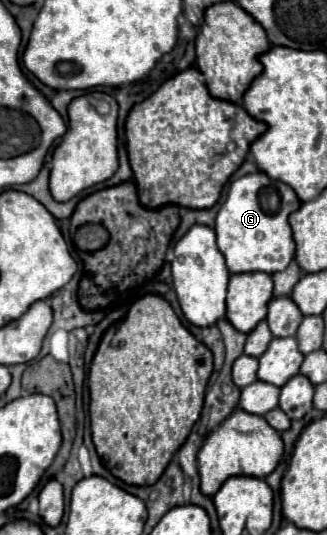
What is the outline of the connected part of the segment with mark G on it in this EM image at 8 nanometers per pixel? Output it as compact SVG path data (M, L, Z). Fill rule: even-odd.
M261 171L243 175L241 179L233 181L227 189L227 199L221 205L215 221L217 247L227 259L229 271L265 271L269 275L283 271L295 255L289 213L299 209L299 205L299 197L287 183L271 179Z

